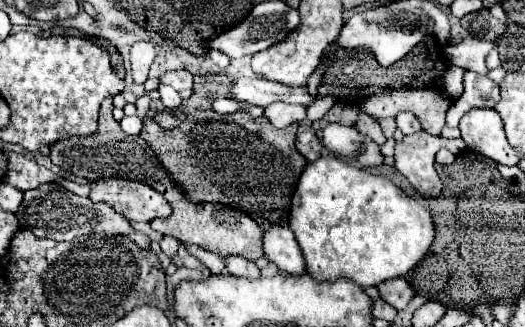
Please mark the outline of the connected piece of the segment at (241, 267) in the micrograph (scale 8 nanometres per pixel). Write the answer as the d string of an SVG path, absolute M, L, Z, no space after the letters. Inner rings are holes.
M229 255L229 257L225 257L225 265L227 265L227 271L235 277L247 277L247 279L259 279L261 277L257 265L253 261L243 259L243 257Z

